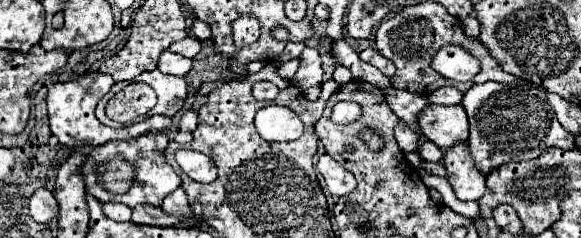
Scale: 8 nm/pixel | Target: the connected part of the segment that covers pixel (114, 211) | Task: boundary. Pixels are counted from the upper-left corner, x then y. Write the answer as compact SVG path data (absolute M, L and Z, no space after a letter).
M117 202L103 204L103 212L105 212L105 216L109 216L117 222L129 222L131 220L131 208L125 204L117 204Z

